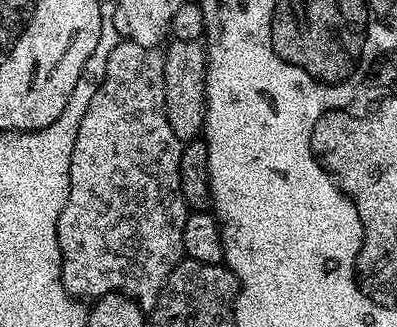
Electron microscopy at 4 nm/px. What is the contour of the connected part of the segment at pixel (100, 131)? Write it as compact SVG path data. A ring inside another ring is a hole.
M125 38L118 42L115 50L111 50L111 58L107 58L105 77L103 82L97 85L97 92L87 106L87 114L81 116L77 137L73 143L71 170L69 171L69 193L67 194L67 202L59 214L57 241L61 247L61 281L70 296L96 298L106 296L109 292L124 292L136 304L141 305L142 309L149 310L157 303L161 288L167 282L171 270L175 270L177 263L185 256L183 226L185 225L187 209L183 190L179 186L179 158L183 142L175 134L175 130L171 130L169 119L165 113L165 66L161 62L148 64L145 61L145 56L147 56L147 49L139 46L137 41Z

